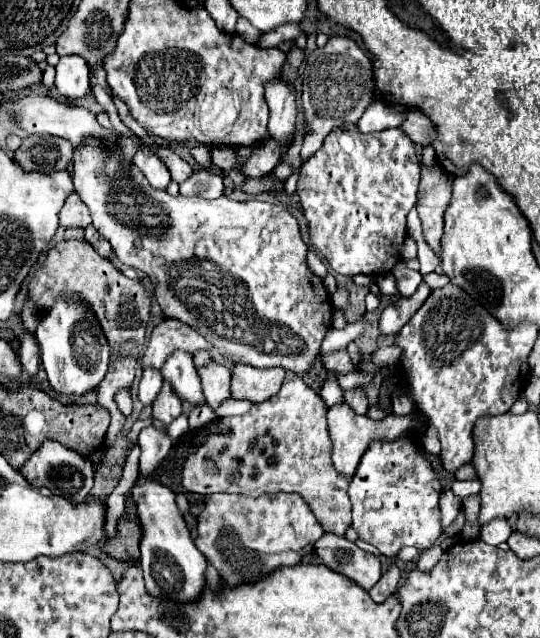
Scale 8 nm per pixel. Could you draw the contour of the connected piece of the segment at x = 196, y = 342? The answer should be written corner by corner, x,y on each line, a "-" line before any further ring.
165,319
151,333
149,347
143,355
143,367
159,369
163,361
177,349
195,353
197,349
209,349
209,347
211,345
205,341
203,335
199,335
197,329
191,329
189,325
183,325
181,321
175,319

